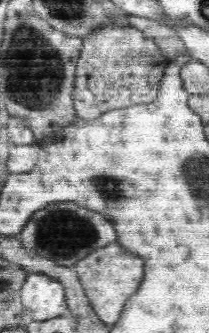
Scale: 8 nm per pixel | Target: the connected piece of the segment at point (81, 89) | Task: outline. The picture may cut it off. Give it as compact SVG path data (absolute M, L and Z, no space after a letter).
M134 26L125 29L122 27L104 27L89 37L84 37L83 39L85 40L85 43L82 45L81 55L77 62L75 95L73 98L75 107L78 110L78 117L86 118L86 120L93 120L94 117L101 116L104 112L112 111L114 108L124 108L127 105L146 103L147 101L154 100L158 94L159 82L165 75L165 70L168 68L168 64L170 64L172 60L164 55L160 45L153 39L152 36L149 36L148 33L144 32L142 29Z

